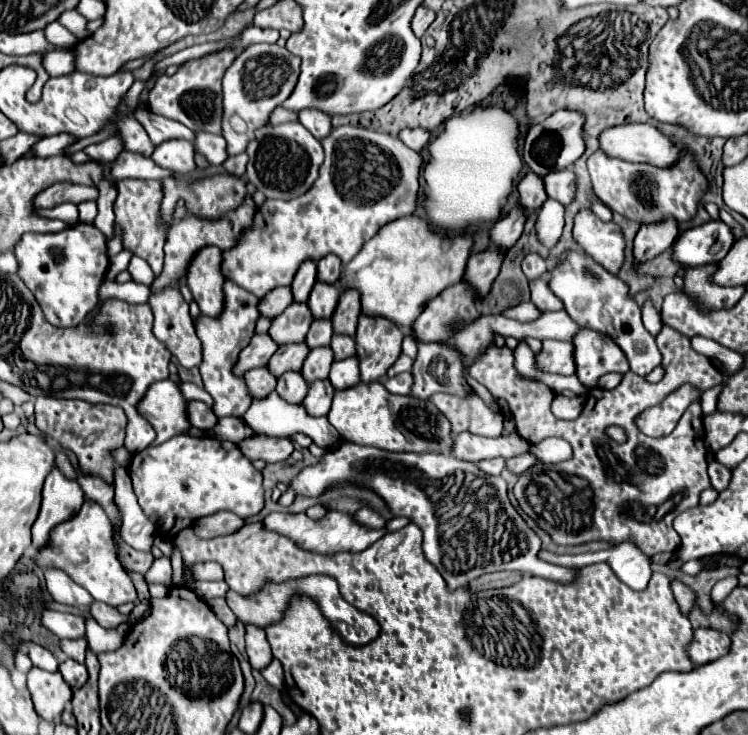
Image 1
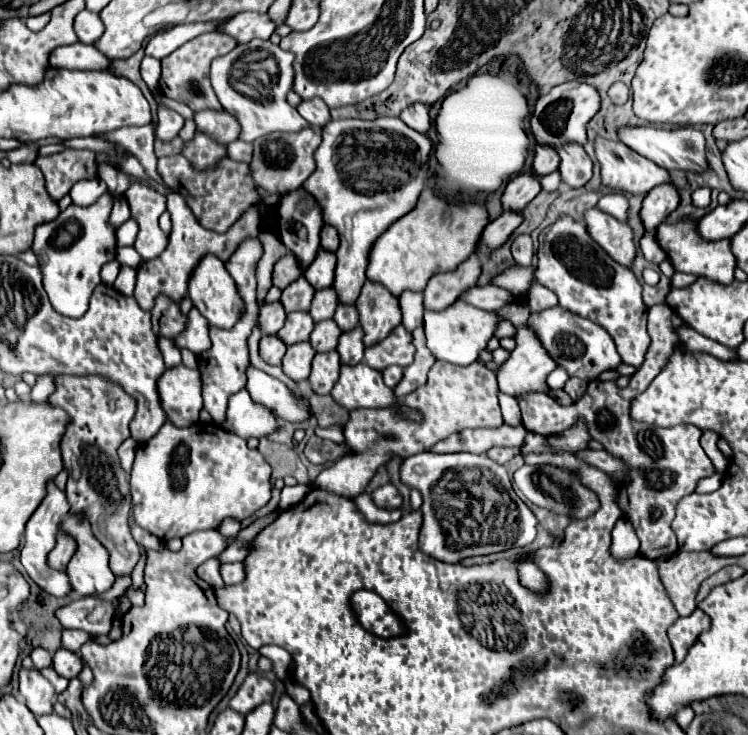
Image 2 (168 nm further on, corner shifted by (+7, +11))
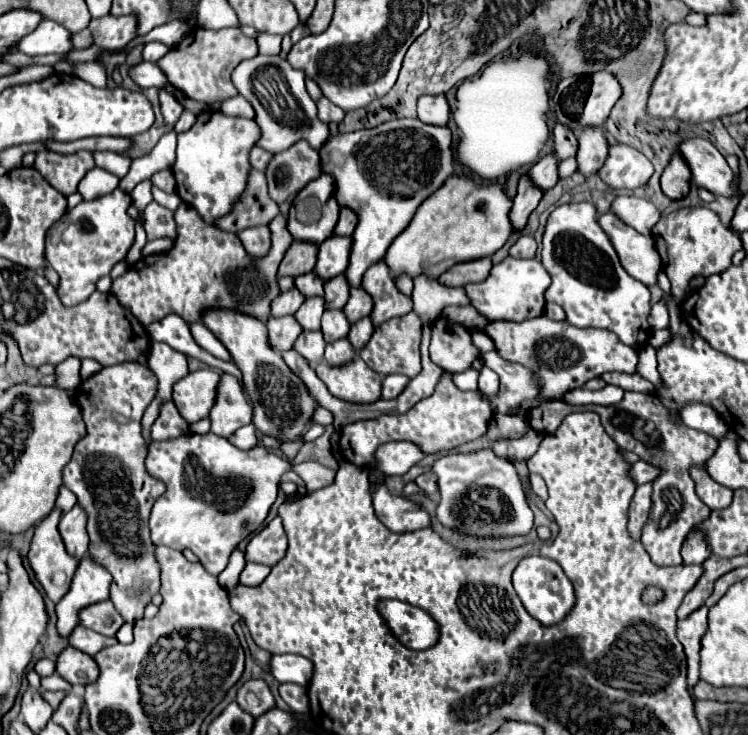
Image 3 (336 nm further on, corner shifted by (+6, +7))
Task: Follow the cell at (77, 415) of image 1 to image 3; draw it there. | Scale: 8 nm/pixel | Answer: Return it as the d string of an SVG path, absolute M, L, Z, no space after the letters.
M121 362L121 364L115 364L115 366L107 366L107 368L103 368L101 372L97 372L95 376L83 380L83 382L79 384L79 388L77 388L75 398L77 398L77 404L81 406L83 420L85 420L85 424L87 424L87 436L77 442L71 462L63 468L63 484L77 496L77 502L83 504L83 508L87 510L87 516L89 516L89 520L87 520L87 534L89 534L89 538L91 538L91 542L89 542L89 556L91 556L99 566L103 566L105 570L109 570L109 574L113 576L111 588L109 588L109 594L111 594L109 600L115 604L117 612L121 614L121 618L123 618L125 622L129 622L129 624L135 624L137 620L143 618L145 606L151 602L151 598L159 592L159 586L161 586L161 584L159 584L159 582L161 582L161 580L159 580L159 564L157 564L157 558L155 558L155 544L151 542L151 534L149 534L149 514L151 514L151 506L153 506L153 502L157 500L157 496L161 496L161 494L165 492L165 484L163 484L161 480L153 478L153 476L147 472L147 468L145 468L145 458L147 458L147 448L149 448L149 446L147 446L147 442L145 442L145 438L143 438L143 434L141 434L141 418L143 418L143 412L147 410L147 406L151 404L151 400L155 398L155 394L157 394L157 376L153 374L153 370L151 370L149 366L145 366L145 364L141 364L141 362Z

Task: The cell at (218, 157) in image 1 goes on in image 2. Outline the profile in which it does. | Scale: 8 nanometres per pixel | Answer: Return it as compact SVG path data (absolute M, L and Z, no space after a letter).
M222 110L198 112L194 116L194 122L196 122L198 130L204 132L206 136L210 136L216 144L230 144L240 134L238 122L232 116L226 116L226 112L222 112Z

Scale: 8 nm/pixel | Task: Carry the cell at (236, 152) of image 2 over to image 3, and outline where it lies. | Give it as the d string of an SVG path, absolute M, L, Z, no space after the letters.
M255 146L255 148L251 150L251 166L253 166L255 170L265 172L265 168L267 168L269 162L271 162L271 158L273 158L273 154L267 152L267 150L263 150L263 148L259 148L259 146Z

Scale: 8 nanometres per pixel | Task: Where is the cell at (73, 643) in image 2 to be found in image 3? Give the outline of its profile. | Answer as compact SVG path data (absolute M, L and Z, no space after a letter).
M79 626L75 628L75 632L71 634L69 638L69 644L75 646L77 650L83 650L85 654L89 656L95 656L99 650L103 650L105 646L113 646L117 644L117 638L109 638L109 636L103 636L91 628L85 628L85 626Z

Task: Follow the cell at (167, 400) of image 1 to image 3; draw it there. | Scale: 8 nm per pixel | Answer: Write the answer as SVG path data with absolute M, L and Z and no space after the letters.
M205 368L187 374L173 386L173 402L189 424L209 416L217 398L219 378L219 372Z

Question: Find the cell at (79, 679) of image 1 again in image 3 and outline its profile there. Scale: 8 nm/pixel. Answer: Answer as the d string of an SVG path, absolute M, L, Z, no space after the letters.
M67 646L57 658L57 672L73 686L87 686L99 678L99 666L93 656Z

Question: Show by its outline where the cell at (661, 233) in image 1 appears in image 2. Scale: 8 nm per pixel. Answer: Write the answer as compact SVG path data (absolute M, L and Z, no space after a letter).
M662 184L654 190L650 190L642 202L640 220L646 232L656 232L656 228L670 216L670 212L676 210L680 198L672 184Z

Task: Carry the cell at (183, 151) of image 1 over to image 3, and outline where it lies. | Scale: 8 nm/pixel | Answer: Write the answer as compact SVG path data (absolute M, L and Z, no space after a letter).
M159 90L159 102L161 102L161 114L165 118L165 122L169 126L173 126L177 122L177 118L183 112L183 106L177 102L177 98L173 94L169 94L167 90Z

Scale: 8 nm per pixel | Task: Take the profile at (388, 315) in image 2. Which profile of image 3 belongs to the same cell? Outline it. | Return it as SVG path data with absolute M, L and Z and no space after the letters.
M379 260L367 268L367 272L363 274L361 286L375 300L375 308L371 312L375 326L393 318L393 316L403 316L413 310L411 298L397 290L393 276L391 276L391 270L385 264L385 260Z

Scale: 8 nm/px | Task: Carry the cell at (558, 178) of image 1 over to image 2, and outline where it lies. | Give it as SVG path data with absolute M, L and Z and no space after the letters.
M564 144L558 150L558 156L558 172L562 176L562 182L570 188L582 188L592 178L592 160L586 156L580 144Z

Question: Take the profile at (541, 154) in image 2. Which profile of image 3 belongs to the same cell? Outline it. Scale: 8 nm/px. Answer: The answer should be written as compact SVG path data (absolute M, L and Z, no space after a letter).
M557 124L553 130L553 138L555 138L555 156L559 156L559 160L577 154L577 134L569 126Z

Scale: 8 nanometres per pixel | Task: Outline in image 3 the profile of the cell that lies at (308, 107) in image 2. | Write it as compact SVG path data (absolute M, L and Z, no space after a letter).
M321 98L319 102L317 102L317 108L319 108L319 118L323 120L323 122L341 122L343 118L345 118L345 112L339 108L339 106L335 106L329 98Z

